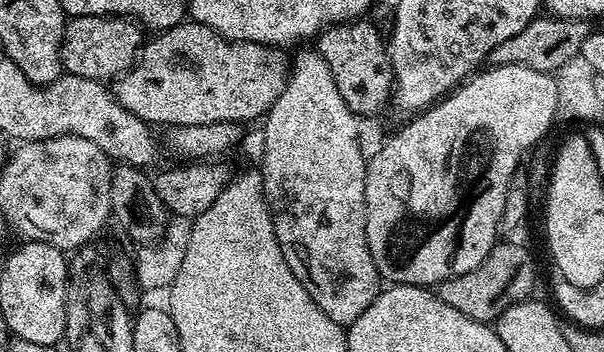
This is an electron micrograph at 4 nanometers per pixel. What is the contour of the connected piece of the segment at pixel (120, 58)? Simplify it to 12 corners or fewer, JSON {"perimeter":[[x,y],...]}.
{"perimeter":[[72,16],[62,67],[110,82],[134,67],[144,29],[124,16]]}

